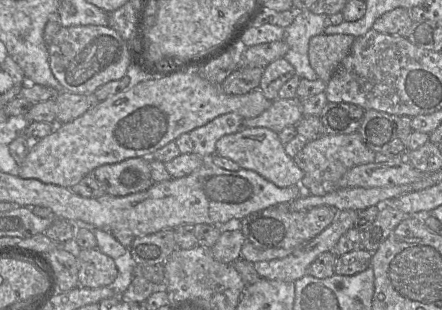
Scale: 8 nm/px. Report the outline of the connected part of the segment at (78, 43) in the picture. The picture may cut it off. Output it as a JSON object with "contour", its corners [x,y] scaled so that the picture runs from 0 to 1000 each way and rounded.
{"contour":[[[247,84],[138,87],[109,148],[111,203],[131,265],[156,297],[213,303],[231,274],[278,252],[294,210],[290,142]]]}

